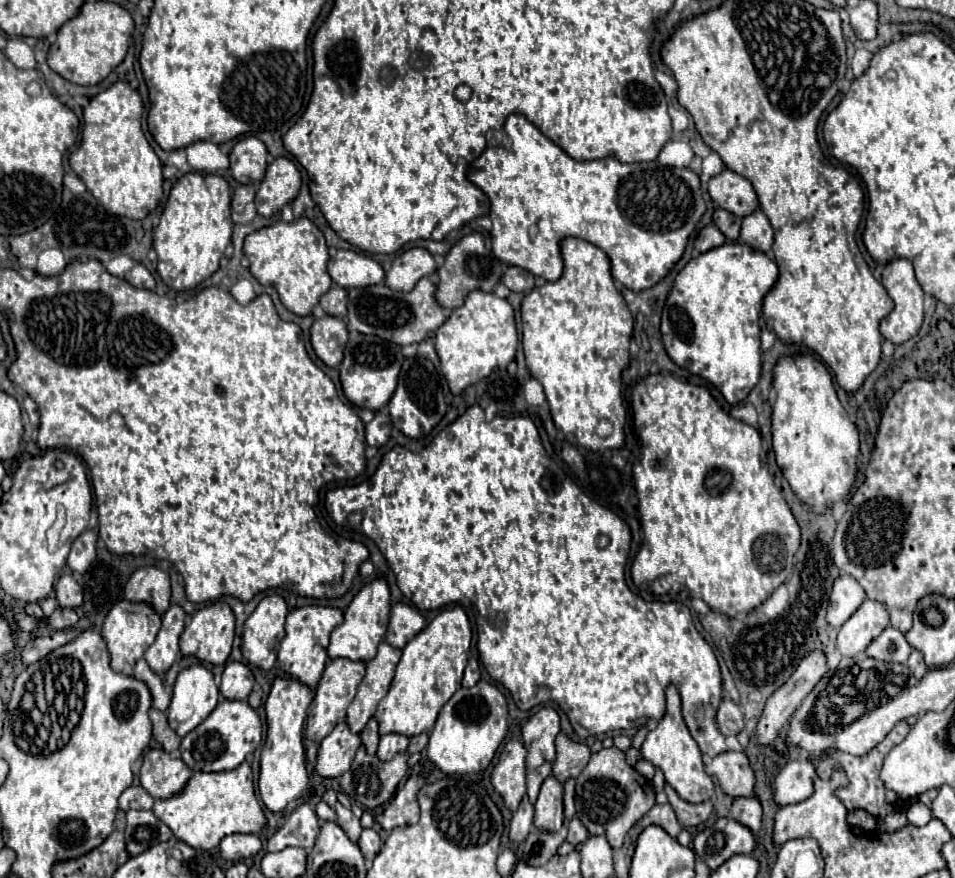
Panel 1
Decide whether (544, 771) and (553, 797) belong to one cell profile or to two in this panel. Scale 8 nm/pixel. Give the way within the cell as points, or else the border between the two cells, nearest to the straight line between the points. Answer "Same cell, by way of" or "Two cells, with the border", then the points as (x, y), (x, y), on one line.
Two cells, with the border (534, 804), (538, 799), (539, 791), (541, 785), (543, 784), (543, 781), (545, 781), (547, 777), (551, 776)

